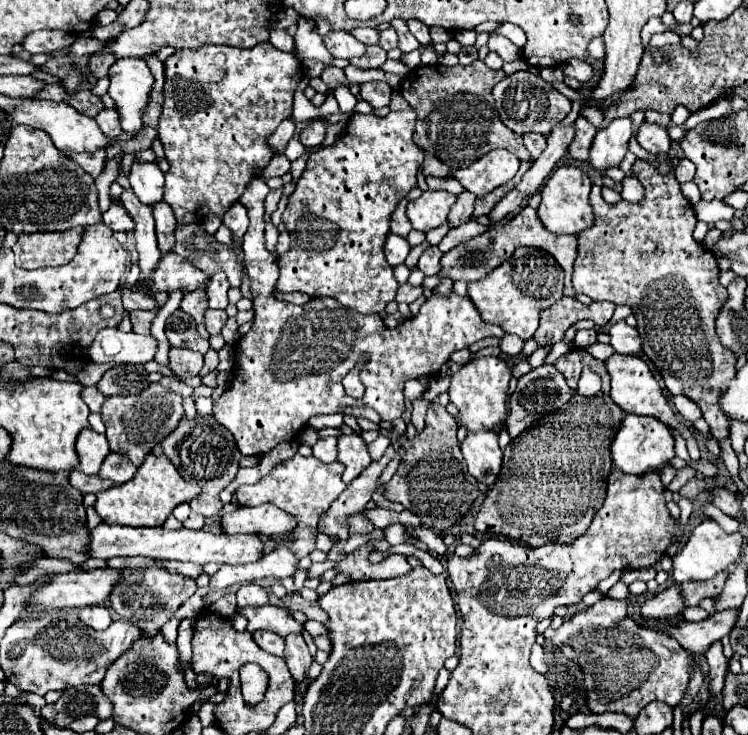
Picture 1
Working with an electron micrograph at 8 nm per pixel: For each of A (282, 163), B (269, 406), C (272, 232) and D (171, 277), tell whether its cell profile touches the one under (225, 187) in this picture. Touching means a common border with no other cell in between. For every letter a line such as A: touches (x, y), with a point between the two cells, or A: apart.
A: touches (269, 160)
B: touches (245, 188)
C: apart
D: apart

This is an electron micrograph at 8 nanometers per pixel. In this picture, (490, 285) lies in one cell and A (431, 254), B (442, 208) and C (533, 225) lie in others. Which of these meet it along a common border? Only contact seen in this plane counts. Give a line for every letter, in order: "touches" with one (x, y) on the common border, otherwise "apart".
A: apart
B: apart
C: touches (536, 248)

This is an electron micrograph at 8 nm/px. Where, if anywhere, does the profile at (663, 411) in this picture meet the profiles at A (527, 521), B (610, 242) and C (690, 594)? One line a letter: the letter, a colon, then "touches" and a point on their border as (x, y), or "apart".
A: touches (609, 389)
B: touches (662, 386)
C: apart

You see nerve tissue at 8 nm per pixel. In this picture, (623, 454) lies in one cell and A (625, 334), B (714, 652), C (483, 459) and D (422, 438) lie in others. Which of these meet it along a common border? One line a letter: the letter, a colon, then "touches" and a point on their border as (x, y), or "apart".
A: apart
B: apart
C: apart
D: apart

